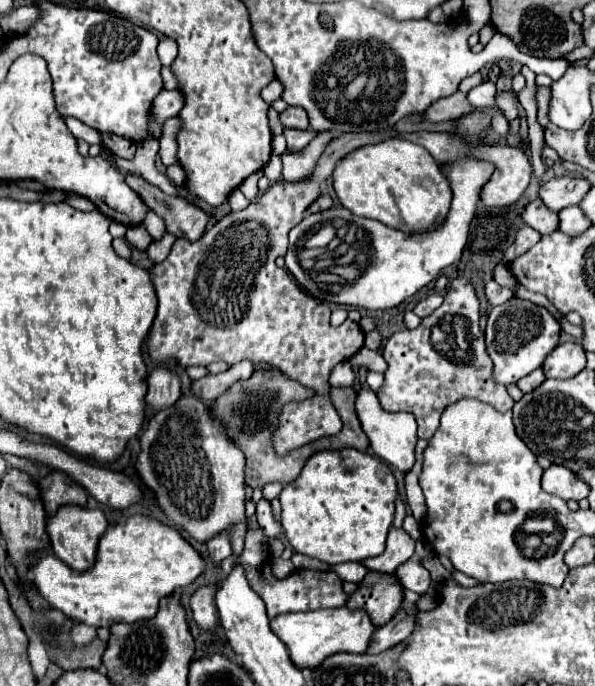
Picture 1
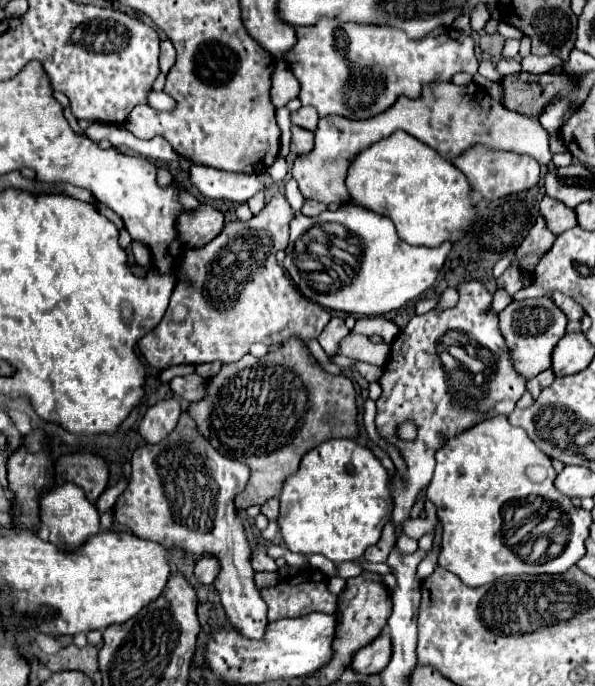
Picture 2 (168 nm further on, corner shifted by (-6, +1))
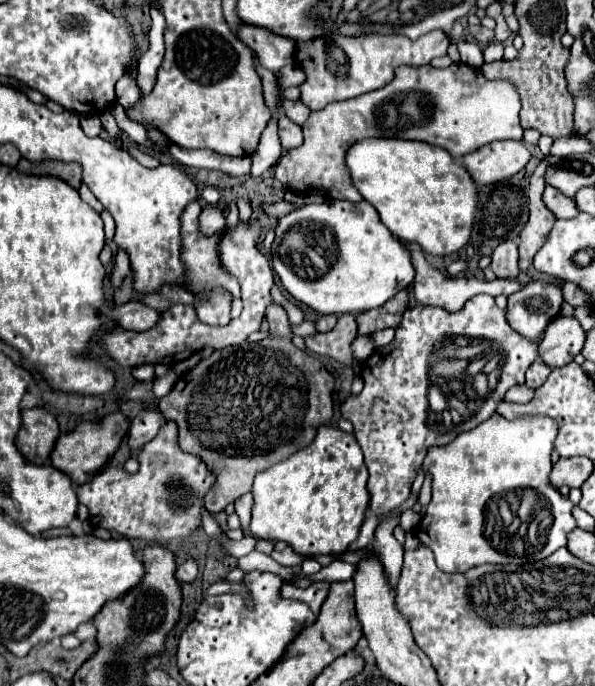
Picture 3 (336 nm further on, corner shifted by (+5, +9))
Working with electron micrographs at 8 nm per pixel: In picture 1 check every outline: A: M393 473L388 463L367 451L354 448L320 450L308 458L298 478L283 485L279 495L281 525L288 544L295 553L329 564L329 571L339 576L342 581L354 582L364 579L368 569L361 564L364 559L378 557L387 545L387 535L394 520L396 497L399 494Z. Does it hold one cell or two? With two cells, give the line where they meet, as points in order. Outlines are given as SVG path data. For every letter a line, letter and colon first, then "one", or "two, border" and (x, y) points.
A: two, border (360, 562), (348, 561), (329, 565)

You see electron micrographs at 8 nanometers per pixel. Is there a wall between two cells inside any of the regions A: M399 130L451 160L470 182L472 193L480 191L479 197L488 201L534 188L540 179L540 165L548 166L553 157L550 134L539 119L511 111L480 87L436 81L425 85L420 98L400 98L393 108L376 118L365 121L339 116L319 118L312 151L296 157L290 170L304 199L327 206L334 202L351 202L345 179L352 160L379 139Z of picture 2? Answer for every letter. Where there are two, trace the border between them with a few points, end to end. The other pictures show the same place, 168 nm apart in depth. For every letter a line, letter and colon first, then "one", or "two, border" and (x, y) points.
A: two, border (451, 160), (468, 146), (482, 143), (491, 148), (527, 154), (539, 165)

